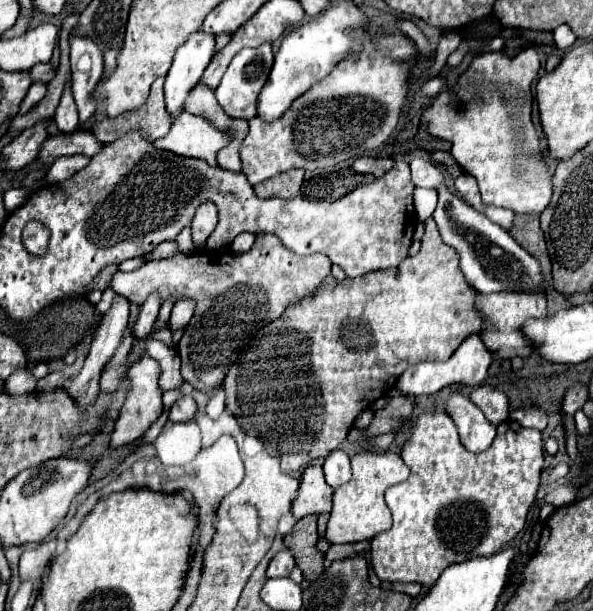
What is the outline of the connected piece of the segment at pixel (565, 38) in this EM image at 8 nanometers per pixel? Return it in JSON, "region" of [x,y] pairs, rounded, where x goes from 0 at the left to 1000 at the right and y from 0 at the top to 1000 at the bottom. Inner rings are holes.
{"region":[[[944,41],[941,47],[934,47],[934,67],[944,80],[958,80],[958,77],[968,74],[971,57],[965,54],[965,47],[958,41]]]}

